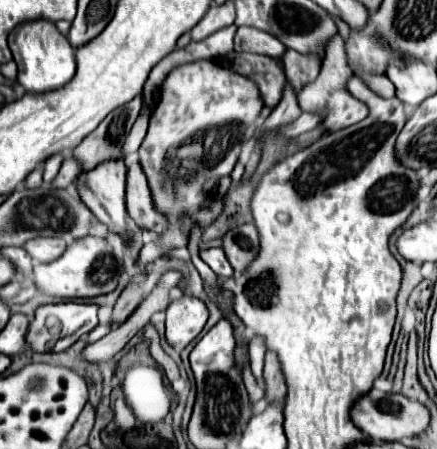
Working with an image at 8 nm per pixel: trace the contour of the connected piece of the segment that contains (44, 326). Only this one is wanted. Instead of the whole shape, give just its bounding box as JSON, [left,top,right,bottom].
[27,302,99,352]

